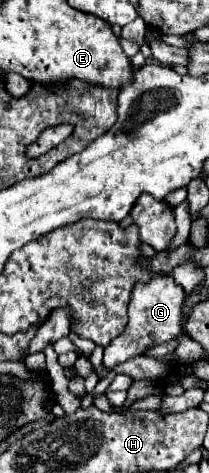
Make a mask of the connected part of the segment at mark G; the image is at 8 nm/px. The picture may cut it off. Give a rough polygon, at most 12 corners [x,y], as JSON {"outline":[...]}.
{"outline":[[173,277],[137,285],[129,323],[103,367],[183,333],[185,293]]}

